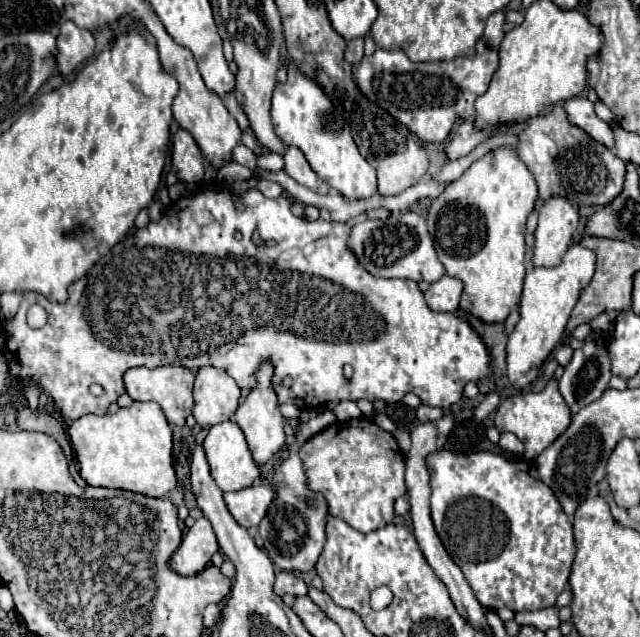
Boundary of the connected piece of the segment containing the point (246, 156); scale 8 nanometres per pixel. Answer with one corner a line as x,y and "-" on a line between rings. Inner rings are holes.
239,145
239,147
237,147
237,151
233,151
233,161
237,161
239,165
249,167
249,169
255,173
255,179
257,179
257,181
261,181
261,179
263,179
263,175
259,175
259,173
257,173
257,171
259,171
257,157
255,157
255,155
253,155
253,151
251,151
251,149
247,149
245,145

